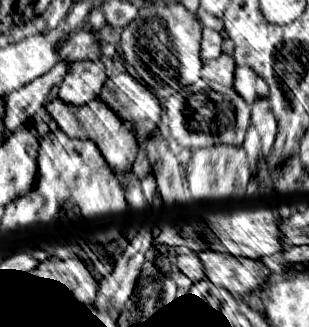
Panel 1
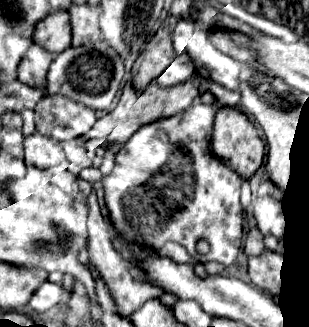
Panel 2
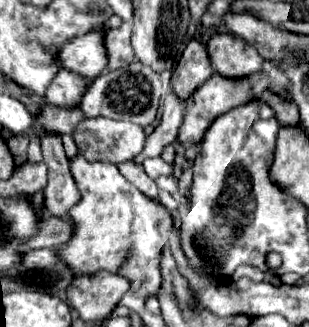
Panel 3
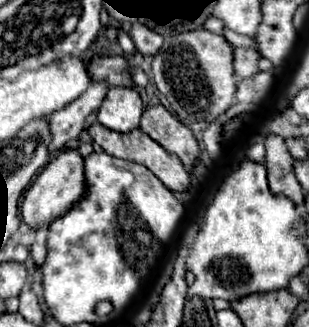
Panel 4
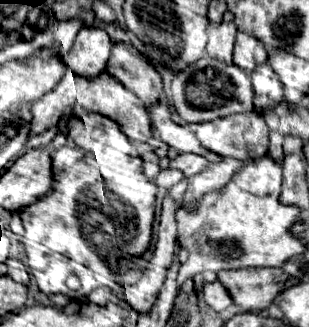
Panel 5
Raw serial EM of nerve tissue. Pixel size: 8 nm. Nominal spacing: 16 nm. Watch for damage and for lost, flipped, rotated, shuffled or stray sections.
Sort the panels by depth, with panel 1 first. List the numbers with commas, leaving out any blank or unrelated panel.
1, 4, 5, 2, 3

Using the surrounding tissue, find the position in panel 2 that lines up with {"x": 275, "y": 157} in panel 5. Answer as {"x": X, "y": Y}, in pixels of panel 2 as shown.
{"x": 29, "y": 133}

